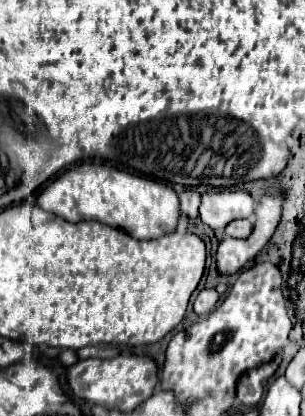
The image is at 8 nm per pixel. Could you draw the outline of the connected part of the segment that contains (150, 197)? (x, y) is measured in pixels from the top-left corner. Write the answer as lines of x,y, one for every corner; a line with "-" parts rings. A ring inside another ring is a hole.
75,165
57,177
37,199
39,207
55,213
71,223
95,219
117,229
123,229
135,239
153,239
171,233
179,219
179,197
173,187
153,181
143,175
127,173
109,165

